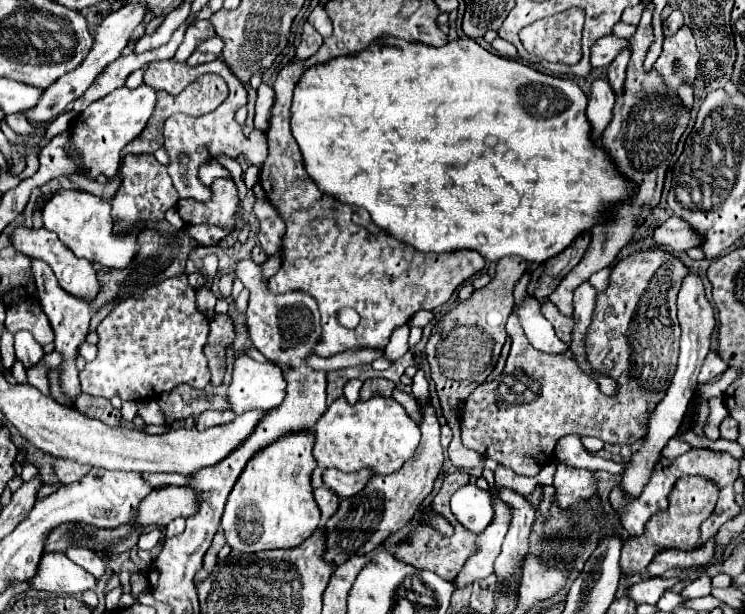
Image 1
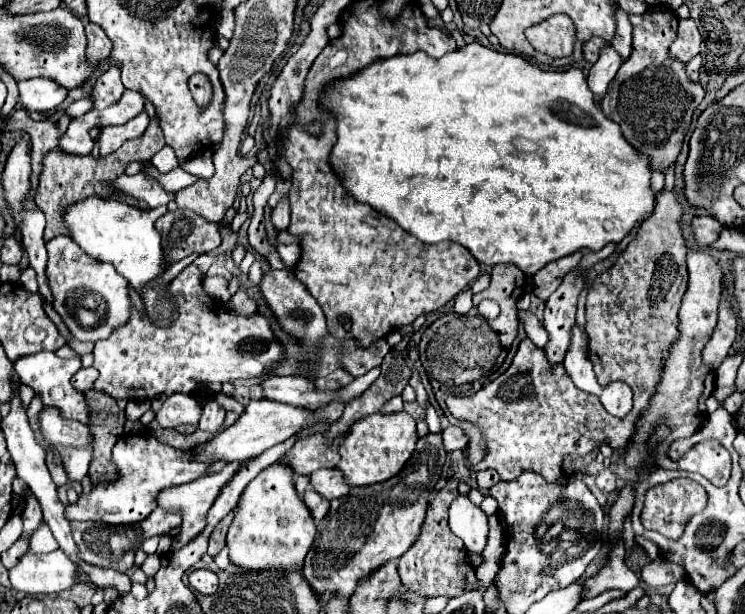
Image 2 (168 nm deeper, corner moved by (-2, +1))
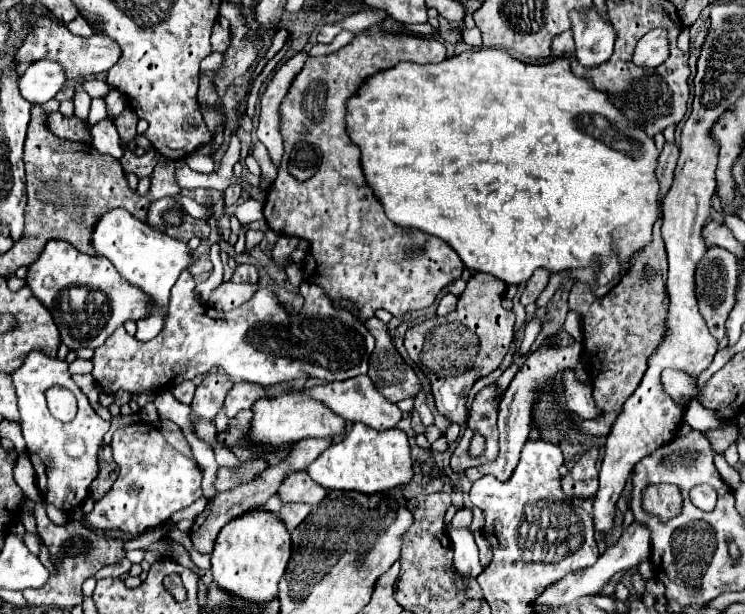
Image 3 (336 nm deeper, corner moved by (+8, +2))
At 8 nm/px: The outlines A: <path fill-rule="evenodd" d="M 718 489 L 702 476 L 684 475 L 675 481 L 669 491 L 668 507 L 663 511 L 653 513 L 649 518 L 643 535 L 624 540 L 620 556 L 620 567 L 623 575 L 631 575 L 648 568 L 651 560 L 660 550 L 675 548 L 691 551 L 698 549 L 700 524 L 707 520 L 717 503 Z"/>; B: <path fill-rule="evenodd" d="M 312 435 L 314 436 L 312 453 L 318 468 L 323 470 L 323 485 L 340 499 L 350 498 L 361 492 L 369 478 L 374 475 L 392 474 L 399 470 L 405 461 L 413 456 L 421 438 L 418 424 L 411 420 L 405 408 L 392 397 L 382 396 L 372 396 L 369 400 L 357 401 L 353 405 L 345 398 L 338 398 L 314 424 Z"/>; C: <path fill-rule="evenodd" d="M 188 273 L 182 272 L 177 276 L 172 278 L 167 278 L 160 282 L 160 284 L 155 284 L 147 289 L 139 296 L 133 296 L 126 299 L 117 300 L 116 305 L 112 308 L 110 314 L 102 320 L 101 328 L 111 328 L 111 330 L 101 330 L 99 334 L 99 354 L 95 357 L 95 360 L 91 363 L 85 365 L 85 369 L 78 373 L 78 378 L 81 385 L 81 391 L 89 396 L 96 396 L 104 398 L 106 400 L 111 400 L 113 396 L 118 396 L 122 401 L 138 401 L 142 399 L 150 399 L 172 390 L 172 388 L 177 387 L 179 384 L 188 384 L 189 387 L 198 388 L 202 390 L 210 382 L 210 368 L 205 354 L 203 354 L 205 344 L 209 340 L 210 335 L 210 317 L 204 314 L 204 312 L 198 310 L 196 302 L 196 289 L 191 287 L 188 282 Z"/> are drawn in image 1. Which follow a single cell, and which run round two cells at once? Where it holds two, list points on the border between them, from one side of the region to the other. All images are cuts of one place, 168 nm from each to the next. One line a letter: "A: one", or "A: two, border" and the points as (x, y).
A: one
B: two, border (323, 470), (336, 467), (340, 471), (352, 472), (368, 468), (374, 474)
C: one

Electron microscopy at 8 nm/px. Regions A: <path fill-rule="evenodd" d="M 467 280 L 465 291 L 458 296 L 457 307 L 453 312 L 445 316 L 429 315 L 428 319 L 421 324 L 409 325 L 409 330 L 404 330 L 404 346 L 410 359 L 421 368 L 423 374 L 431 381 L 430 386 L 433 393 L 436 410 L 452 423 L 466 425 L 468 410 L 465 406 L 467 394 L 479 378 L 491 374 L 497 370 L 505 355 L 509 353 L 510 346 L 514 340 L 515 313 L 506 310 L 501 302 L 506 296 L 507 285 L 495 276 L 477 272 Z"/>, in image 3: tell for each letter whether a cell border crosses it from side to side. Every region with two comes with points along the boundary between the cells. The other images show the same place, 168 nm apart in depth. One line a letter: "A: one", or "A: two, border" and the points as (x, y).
A: one

